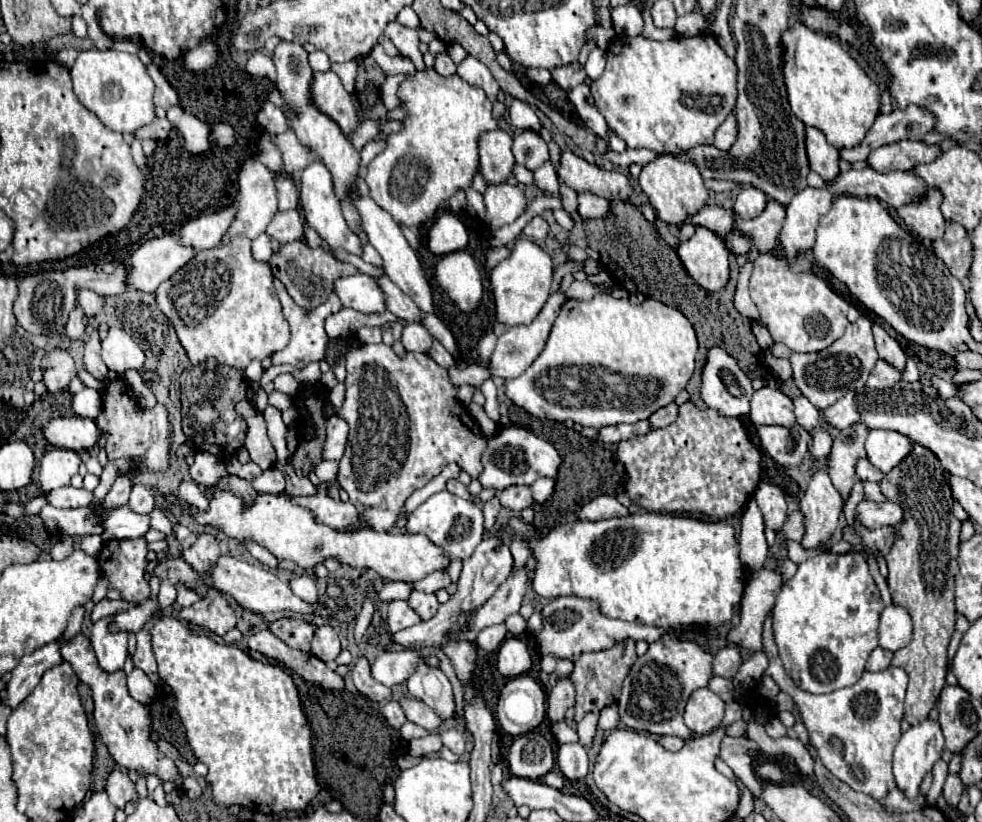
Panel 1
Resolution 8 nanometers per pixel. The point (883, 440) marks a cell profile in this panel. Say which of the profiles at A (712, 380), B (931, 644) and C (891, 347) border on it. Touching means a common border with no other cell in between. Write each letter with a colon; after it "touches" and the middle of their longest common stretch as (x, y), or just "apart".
A: apart
B: touches (902, 460)
C: apart

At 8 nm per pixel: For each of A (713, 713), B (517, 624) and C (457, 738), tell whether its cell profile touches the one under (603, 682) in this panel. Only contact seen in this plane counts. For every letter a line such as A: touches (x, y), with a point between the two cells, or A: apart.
A: apart
B: apart
C: apart

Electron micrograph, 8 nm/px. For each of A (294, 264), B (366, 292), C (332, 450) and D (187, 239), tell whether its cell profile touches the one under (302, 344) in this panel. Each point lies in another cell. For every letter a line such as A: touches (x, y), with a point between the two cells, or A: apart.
A: touches (294, 300)
B: touches (339, 298)
C: apart
D: apart

